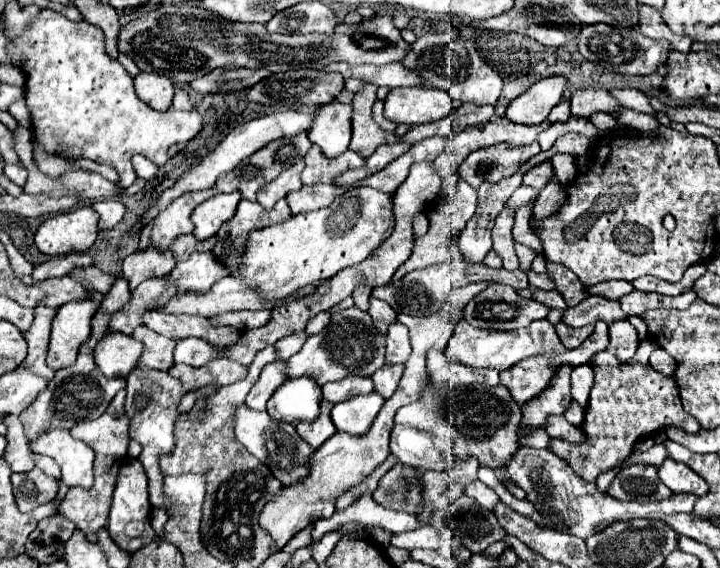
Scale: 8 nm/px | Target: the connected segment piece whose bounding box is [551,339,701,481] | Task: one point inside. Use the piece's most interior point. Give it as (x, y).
(629, 401)

